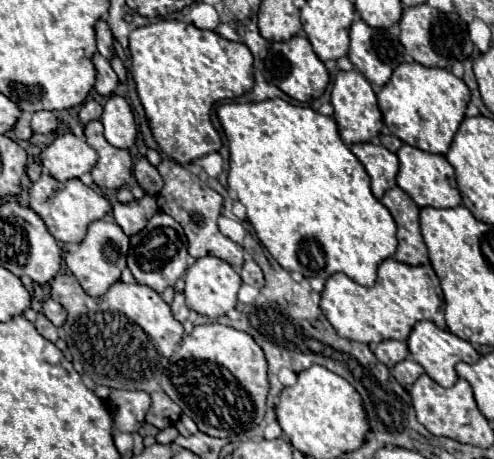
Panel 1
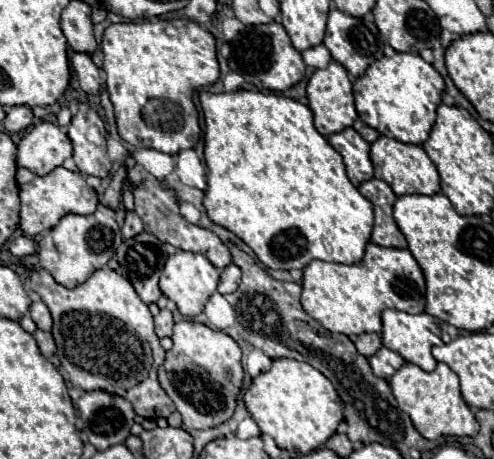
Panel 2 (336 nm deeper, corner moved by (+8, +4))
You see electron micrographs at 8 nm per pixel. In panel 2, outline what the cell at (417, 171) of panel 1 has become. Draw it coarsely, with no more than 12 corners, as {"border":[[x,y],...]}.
{"border":[[372,143],[374,177],[398,197],[440,193],[420,145]]}

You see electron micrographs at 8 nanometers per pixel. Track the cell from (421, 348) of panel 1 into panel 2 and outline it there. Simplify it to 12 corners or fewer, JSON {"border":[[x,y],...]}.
{"border":[[382,313],[382,343],[424,371],[447,328],[428,313]]}

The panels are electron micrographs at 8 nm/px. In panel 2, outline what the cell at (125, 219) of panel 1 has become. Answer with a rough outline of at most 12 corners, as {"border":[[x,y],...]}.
{"border":[[126,211],[122,225],[124,237],[134,237],[142,231],[142,221],[134,211]]}

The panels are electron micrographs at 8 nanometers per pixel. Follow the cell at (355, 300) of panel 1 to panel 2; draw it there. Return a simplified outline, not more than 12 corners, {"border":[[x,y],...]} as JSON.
{"border":[[366,245],[356,265],[312,261],[302,307],[330,333],[382,331],[422,313],[408,249]]}

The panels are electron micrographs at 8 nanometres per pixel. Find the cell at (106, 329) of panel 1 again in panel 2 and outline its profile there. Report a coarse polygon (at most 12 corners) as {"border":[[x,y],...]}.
{"border":[[102,267],[66,289],[32,269],[74,387],[176,411],[164,351],[128,279]]}

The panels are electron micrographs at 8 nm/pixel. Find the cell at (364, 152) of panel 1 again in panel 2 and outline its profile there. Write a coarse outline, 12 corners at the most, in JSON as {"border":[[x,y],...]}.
{"border":[[352,127],[328,141],[356,187],[374,177],[370,143]]}

